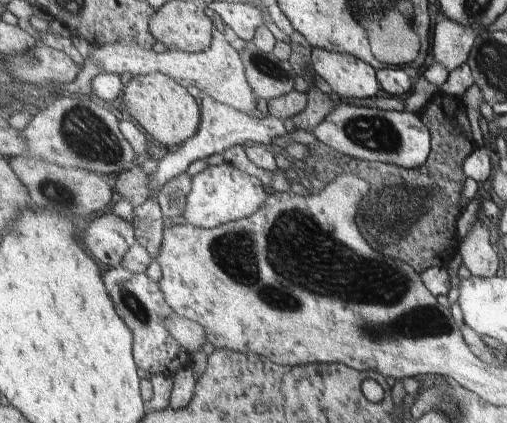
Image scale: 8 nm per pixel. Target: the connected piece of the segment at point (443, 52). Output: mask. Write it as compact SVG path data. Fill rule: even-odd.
M448 17L438 19L432 36L431 52L433 53L434 60L442 63L449 71L460 68L468 60L477 35L486 30L488 29L482 26L474 26L472 28L462 26Z

